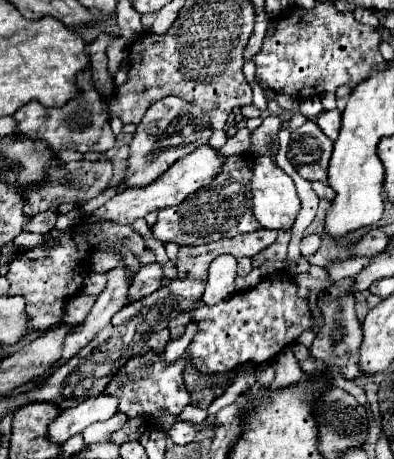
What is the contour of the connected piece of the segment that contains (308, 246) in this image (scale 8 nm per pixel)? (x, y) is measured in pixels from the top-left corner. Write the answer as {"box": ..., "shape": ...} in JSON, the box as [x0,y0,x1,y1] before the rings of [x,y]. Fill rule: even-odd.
{"box":[300,234,322,256],"shape":[[[310,234],[310,236],[306,236],[306,238],[302,240],[302,244],[300,244],[302,256],[314,254],[314,252],[320,248],[320,244],[322,244],[322,236],[320,236],[320,234]]]}

